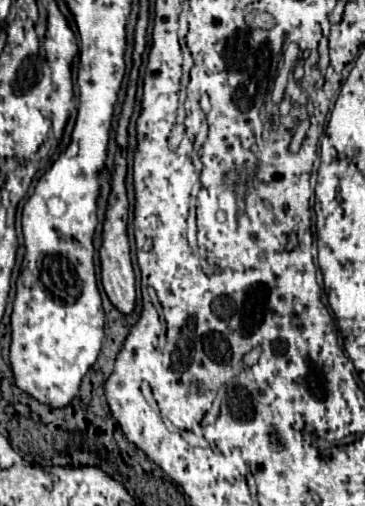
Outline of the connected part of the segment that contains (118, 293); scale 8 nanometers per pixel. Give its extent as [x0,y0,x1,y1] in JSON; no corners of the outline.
[100,153,136,314]

